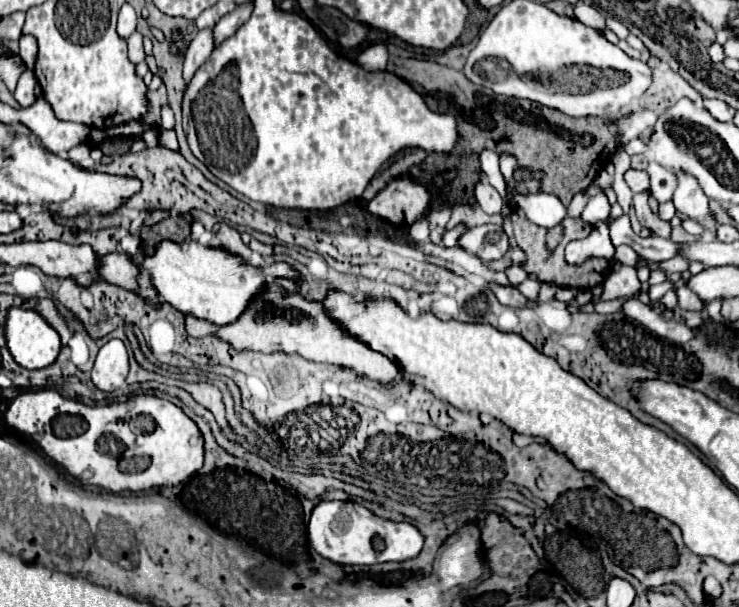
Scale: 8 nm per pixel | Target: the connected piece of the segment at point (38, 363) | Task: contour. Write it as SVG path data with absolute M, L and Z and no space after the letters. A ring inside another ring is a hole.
M9 308L5 336L11 356L27 370L53 364L61 352L59 334L35 310Z

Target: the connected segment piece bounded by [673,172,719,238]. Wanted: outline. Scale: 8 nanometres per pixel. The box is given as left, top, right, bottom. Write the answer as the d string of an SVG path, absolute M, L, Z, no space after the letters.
M677 172L677 176L679 176L679 186L673 194L673 204L675 204L677 212L699 222L707 230L707 234L715 238L719 224L717 224L715 216L711 214L709 198L701 190L701 186L697 186L697 182L693 182L693 178L689 178L689 174Z

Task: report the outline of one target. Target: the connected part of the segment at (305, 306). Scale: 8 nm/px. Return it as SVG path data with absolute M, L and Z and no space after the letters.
M265 282L265 290L257 294L245 308L245 312L231 324L217 326L207 320L199 320L191 314L185 314L185 332L193 338L203 336L217 336L219 340L227 342L233 350L253 350L253 352L283 352L283 354L297 354L311 362L329 362L343 368L349 368L361 376L367 376L379 382L383 388L391 388L395 384L397 374L401 372L399 364L387 358L381 352L371 350L365 342L357 336L349 334L337 320L333 320L321 302L309 300L303 294L295 294L279 286L277 282Z

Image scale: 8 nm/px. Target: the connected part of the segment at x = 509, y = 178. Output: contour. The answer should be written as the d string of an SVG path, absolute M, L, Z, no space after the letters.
M501 154L499 156L499 164L501 164L501 172L503 172L503 176L505 176L505 182L507 182L507 188L509 188L509 198L511 198L511 206L515 206L515 202L513 202L513 186L511 186L511 182L513 182L513 170L515 170L515 166L517 166L517 158L513 156L513 154Z

